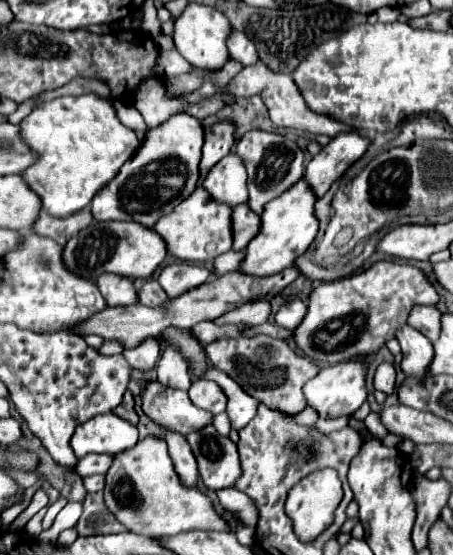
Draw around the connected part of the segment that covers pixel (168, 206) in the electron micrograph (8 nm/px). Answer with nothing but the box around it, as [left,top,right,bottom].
[90,115,202,227]

